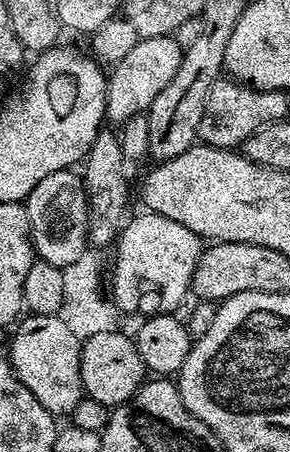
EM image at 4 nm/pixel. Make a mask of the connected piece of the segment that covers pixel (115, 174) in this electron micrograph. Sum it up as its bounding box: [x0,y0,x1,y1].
[82,131,129,246]

